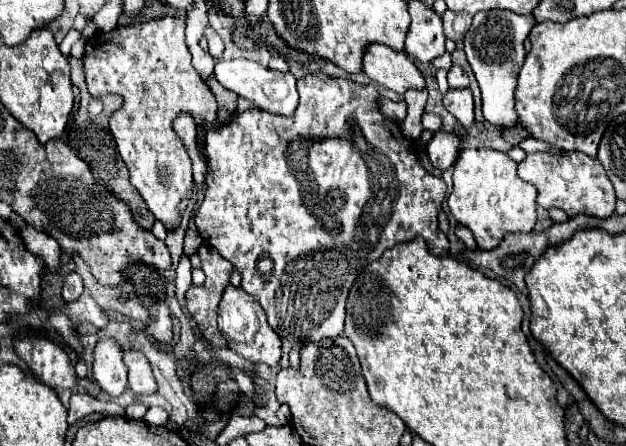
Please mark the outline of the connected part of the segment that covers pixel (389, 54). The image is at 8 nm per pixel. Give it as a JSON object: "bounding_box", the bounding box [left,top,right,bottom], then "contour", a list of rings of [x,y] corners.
{"bounding_box":[362,44,424,94],"contour":[[[372,44],[364,50],[362,72],[398,94],[404,94],[408,88],[424,88],[424,78],[412,60],[384,44]]]}

